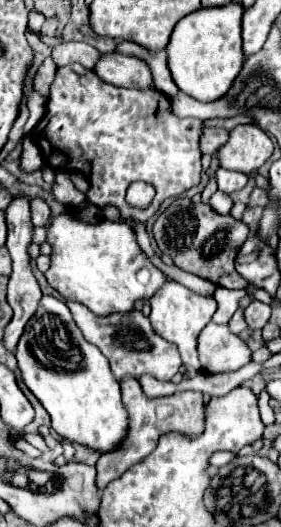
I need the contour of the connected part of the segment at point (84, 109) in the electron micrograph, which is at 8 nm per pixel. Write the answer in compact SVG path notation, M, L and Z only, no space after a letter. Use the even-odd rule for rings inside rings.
M69 64L57 70L55 80L51 84L51 94L47 102L47 114L45 118L35 126L33 138L37 140L39 148L43 150L43 156L47 164L53 170L67 170L67 172L81 172L89 180L89 192L87 202L105 208L115 206L123 220L137 220L147 222L153 218L161 204L167 198L179 198L189 188L197 186L201 182L201 148L199 140L203 134L203 122L197 118L177 118L171 108L171 100L167 94L155 88L137 90L137 88L115 88L107 82L103 82L93 70L83 68L81 64ZM143 180L149 182L157 194L153 198L153 204L145 210L131 208L125 202L125 190L131 182Z

